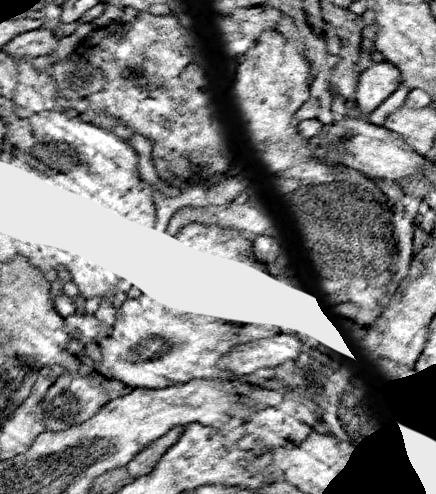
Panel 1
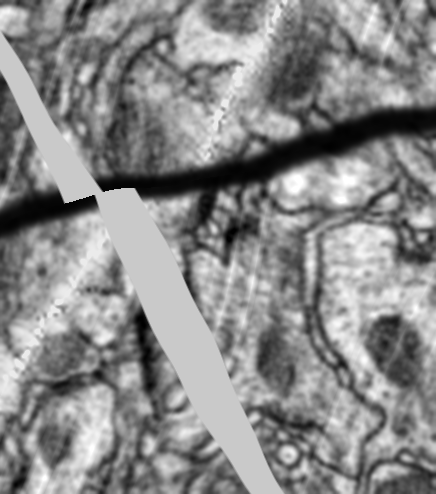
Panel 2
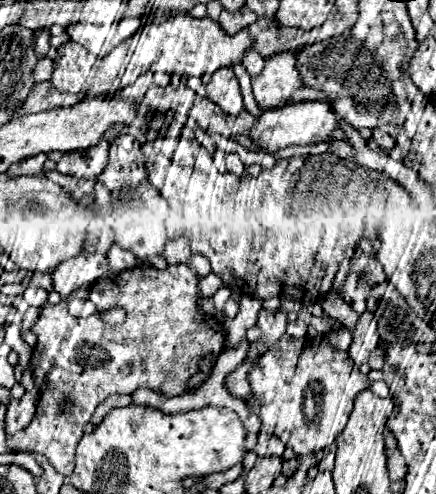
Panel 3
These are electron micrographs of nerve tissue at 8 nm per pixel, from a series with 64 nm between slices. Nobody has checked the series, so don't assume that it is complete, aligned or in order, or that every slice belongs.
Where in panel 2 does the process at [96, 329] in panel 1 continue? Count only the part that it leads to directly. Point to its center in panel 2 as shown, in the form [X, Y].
[420, 217]

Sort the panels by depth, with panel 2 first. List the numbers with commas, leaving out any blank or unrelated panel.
2, 3, 1

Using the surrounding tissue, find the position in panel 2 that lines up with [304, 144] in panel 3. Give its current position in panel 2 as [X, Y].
[99, 171]

